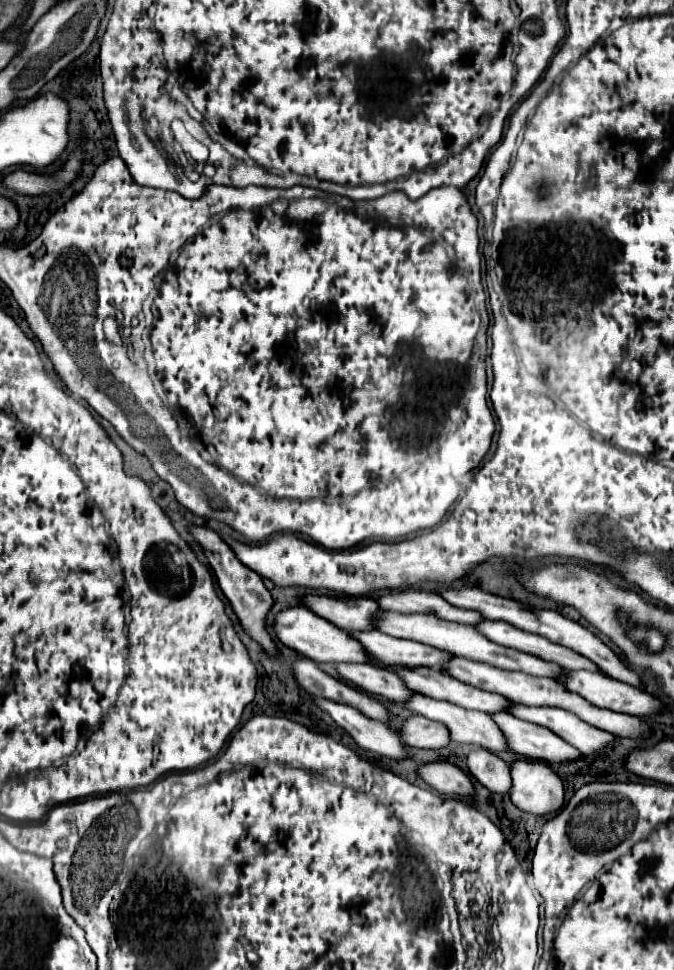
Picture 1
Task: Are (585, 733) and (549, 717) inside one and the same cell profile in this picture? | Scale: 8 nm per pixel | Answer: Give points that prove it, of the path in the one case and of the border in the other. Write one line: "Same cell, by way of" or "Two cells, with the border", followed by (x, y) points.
Same cell, by way of (567, 724)

